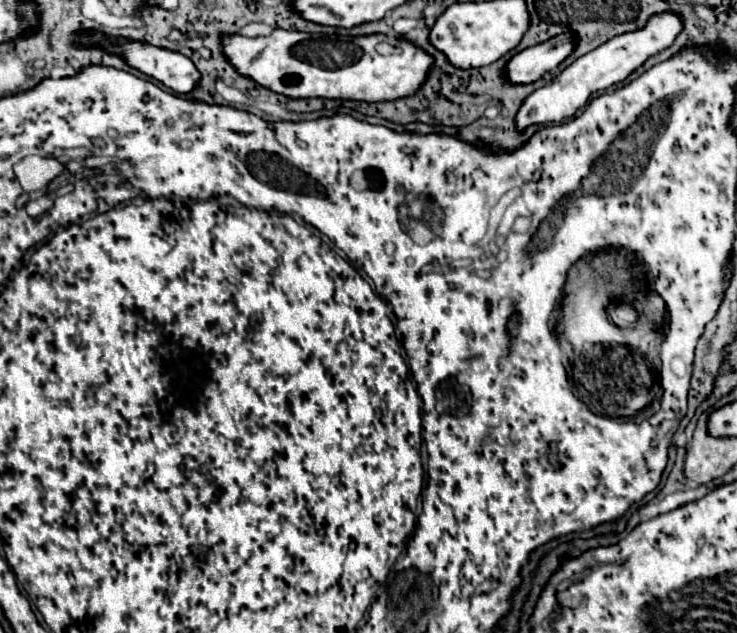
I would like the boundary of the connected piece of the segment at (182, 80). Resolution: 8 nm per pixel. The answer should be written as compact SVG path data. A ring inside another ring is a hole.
M82 30L76 34L76 42L80 48L104 48L108 54L116 54L116 56L122 56L124 62L136 70L140 70L142 74L146 76L152 76L154 80L162 82L166 88L178 92L178 94L186 94L190 92L196 82L200 80L200 72L196 70L196 66L192 64L190 58L186 58L184 54L180 52L172 52L168 48L158 48L158 46L152 46L152 44L146 44L146 42L132 42L132 40L126 40L126 38L112 38L104 32L96 32L96 30Z

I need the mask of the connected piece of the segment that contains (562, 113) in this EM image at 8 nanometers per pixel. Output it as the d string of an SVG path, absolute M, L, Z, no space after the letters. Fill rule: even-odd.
M660 12L648 18L648 22L634 32L624 32L622 36L614 36L606 44L598 46L596 50L580 56L574 60L556 80L546 84L544 88L534 90L526 102L522 104L518 116L516 116L516 126L518 130L524 130L530 124L544 124L544 122L560 122L564 118L572 118L578 108L582 108L588 98L594 92L606 90L618 82L624 82L636 68L640 68L650 56L666 50L672 46L674 38L682 32L684 22L678 12Z

